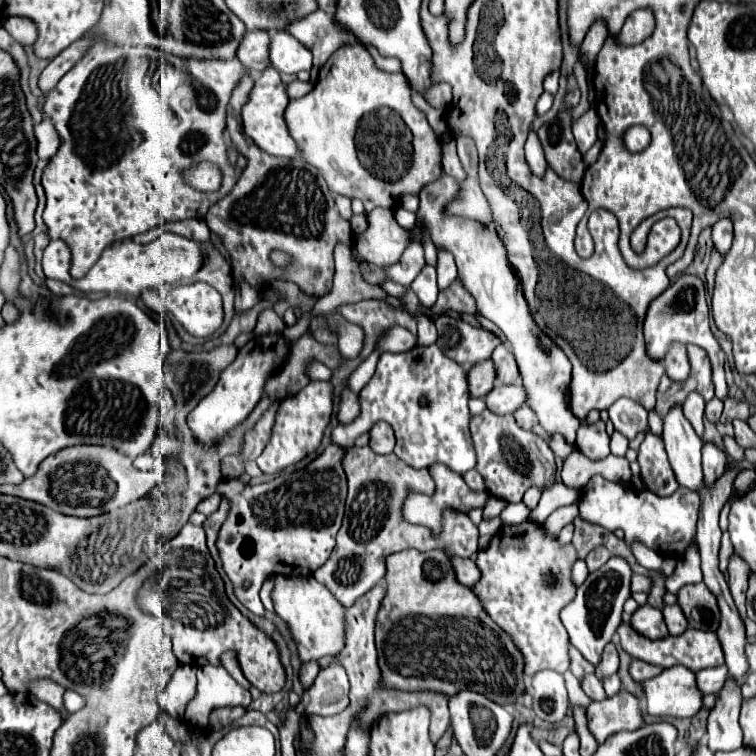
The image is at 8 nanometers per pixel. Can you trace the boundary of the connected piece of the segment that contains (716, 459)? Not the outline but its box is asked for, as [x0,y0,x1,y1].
[703,443,725,485]

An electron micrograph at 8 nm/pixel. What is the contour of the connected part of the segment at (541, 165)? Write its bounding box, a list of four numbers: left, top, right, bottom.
[525,131,547,177]

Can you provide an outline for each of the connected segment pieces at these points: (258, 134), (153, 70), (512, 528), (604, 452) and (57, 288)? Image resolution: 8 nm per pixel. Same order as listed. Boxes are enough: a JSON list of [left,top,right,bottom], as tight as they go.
[[241,67,301,157],[43,43,245,277],[471,521,577,677],[575,421,609,459],[45,279,81,295]]

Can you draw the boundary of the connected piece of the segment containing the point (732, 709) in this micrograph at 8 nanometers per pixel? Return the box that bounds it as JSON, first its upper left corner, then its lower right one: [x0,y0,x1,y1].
[707,677,743,751]

